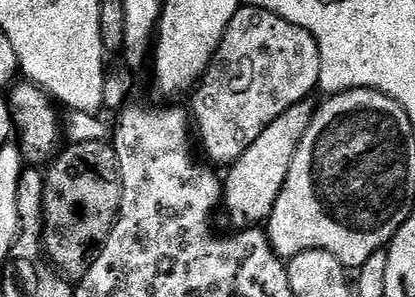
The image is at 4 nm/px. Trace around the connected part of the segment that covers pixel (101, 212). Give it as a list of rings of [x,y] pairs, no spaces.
[[[109,141],[73,143],[49,163],[44,174],[42,193],[41,249],[49,265],[67,280],[83,278],[96,260],[102,245],[108,240],[114,223],[118,221],[118,209],[122,207],[122,184],[118,177],[118,157]]]

